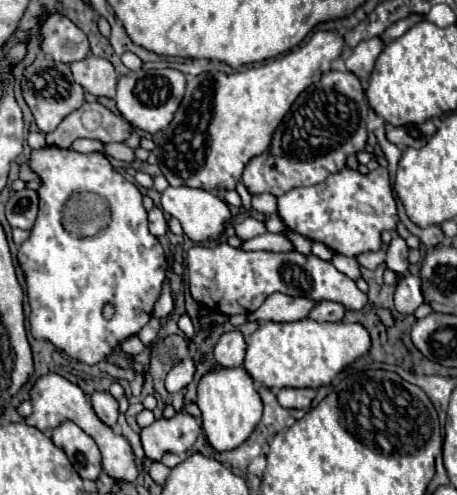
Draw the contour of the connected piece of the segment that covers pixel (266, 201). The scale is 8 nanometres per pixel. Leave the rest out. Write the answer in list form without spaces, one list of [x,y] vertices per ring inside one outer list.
[[[260,193],[252,197],[252,207],[264,215],[276,213],[276,197],[270,193]]]

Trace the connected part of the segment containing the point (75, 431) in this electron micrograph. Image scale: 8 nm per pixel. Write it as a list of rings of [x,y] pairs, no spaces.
[[[62,421],[52,429],[52,441],[56,447],[64,449],[82,479],[96,479],[100,475],[102,467],[98,445],[78,425],[72,421]]]

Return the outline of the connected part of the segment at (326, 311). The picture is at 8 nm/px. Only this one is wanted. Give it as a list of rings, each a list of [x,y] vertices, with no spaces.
[[[322,301],[310,311],[310,319],[314,321],[342,321],[346,309],[340,303],[334,301]]]

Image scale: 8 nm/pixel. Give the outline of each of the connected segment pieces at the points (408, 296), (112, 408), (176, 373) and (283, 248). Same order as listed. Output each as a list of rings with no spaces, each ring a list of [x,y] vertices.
[[[402,275],[398,279],[398,287],[394,293],[396,311],[402,315],[410,315],[418,309],[418,305],[424,301],[422,297],[422,279],[420,275]]]
[[[96,391],[90,395],[90,401],[92,401],[92,409],[94,413],[110,427],[114,427],[116,419],[118,419],[118,401],[110,395],[110,393],[104,393],[104,391]]]
[[[192,359],[184,360],[183,365],[173,367],[168,372],[164,382],[168,393],[178,393],[188,383],[192,383],[194,373],[196,373],[196,363]]]
[[[266,233],[266,235],[254,237],[254,239],[250,239],[250,241],[244,241],[242,249],[244,249],[244,251],[264,249],[264,251],[274,251],[274,253],[288,253],[288,251],[294,251],[294,245],[292,245],[292,241],[288,241],[284,235]]]

